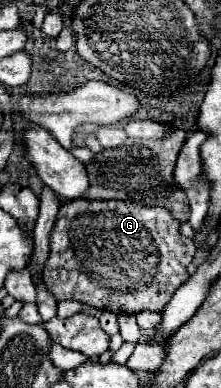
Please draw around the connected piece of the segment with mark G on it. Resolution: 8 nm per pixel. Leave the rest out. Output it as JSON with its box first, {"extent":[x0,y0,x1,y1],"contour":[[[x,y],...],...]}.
{"extent":[43,201,197,313],"contour":[[[67,201],[57,215],[57,223],[49,235],[49,259],[45,261],[43,279],[57,301],[75,299],[111,313],[161,311],[175,291],[189,279],[187,265],[197,251],[193,239],[181,235],[181,223],[173,219],[165,207],[149,207],[127,201]]]}

